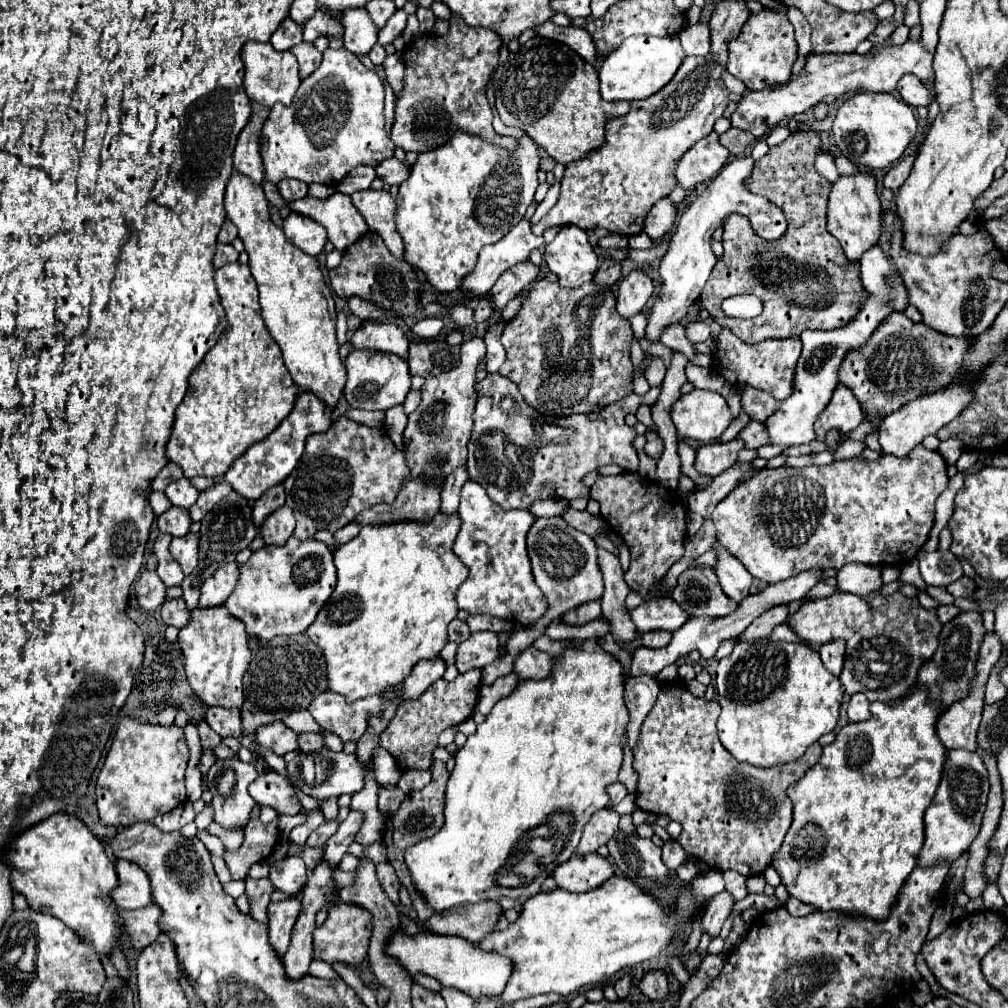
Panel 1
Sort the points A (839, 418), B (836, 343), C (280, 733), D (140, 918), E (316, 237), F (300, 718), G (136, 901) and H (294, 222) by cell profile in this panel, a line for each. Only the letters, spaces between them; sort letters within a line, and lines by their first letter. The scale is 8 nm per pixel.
A
B
C
D
E H
F
G

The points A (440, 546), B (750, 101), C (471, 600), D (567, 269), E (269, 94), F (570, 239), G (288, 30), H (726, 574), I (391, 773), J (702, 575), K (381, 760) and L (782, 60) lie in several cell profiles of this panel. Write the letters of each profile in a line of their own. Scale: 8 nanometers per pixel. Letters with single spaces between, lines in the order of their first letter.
A
B
C
D F
E
G
H
I K
J
L

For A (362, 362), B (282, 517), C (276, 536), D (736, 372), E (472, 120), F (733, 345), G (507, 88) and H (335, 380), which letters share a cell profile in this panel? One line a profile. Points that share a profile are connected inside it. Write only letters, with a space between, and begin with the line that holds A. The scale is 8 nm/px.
A
B C
D F
E
G
H

